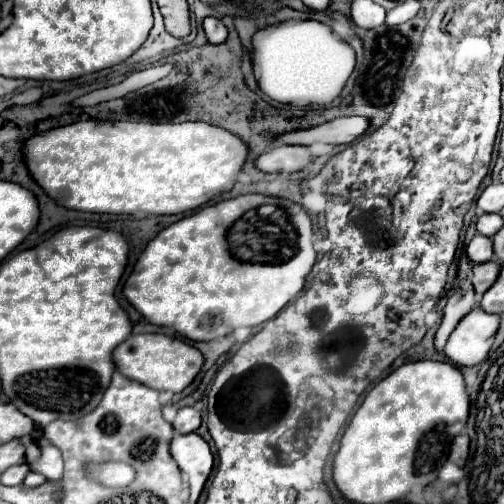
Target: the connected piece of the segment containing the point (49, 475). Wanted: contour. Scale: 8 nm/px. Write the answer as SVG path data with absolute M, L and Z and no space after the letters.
M37 440L41 456L29 468L37 474L43 474L47 482L57 484L63 478L64 466L61 452L49 440Z

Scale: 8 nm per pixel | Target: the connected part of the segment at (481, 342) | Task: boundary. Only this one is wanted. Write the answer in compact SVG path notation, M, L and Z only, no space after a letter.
M475 306L467 316L463 316L455 332L451 332L445 346L445 356L457 366L479 364L487 358L499 324L499 314L489 314L483 312L481 306Z

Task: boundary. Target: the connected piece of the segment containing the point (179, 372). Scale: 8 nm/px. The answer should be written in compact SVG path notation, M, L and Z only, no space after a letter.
M137 334L137 336L129 336L123 344L115 348L113 362L125 378L143 382L145 386L159 392L161 390L181 392L199 374L203 366L203 354L197 348L165 334Z

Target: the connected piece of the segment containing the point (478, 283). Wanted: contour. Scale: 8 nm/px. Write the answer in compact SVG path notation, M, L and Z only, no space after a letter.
M499 262L475 264L471 270L471 282L473 282L475 294L481 298L493 286L497 276L499 276Z

